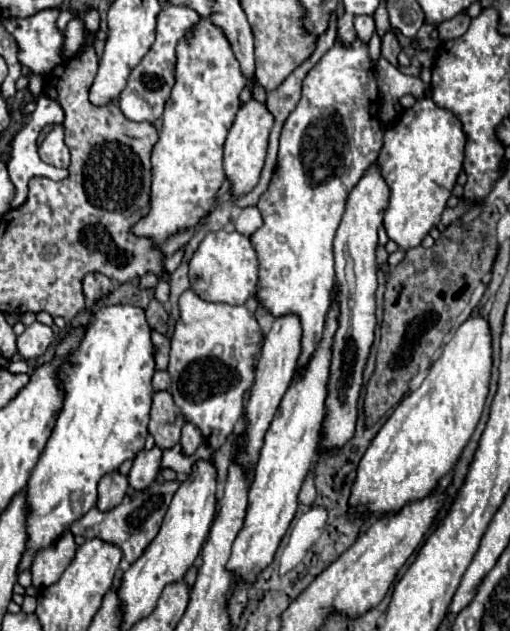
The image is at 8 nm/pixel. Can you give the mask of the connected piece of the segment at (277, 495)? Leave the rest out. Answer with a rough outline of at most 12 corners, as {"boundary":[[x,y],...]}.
{"boundary":[[332,299],[322,339],[266,433],[228,569],[268,567],[318,455]]}

